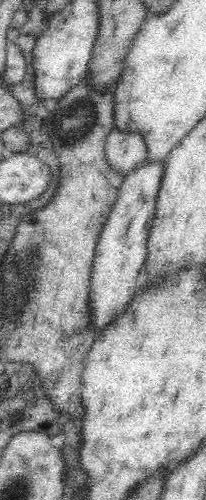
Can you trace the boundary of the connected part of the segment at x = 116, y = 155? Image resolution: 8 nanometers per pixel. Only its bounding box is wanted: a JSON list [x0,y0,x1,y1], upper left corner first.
[105,127,147,176]

